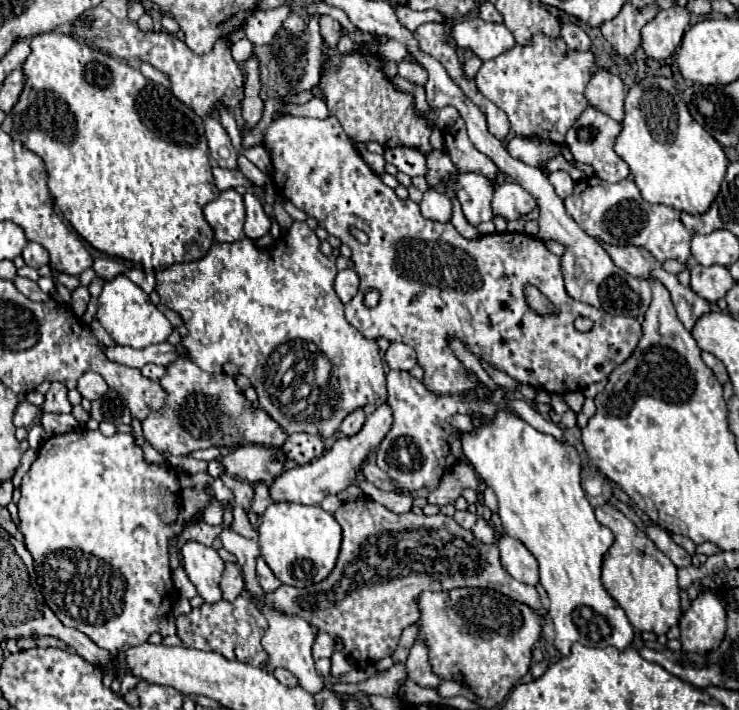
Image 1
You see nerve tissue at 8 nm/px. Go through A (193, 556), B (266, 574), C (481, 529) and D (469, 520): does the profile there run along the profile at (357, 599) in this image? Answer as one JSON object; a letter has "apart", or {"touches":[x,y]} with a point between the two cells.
{"A":"apart","B":{"touches":[273,590]},"C":{"touches":[480,539]},"D":{"touches":[460,525]}}

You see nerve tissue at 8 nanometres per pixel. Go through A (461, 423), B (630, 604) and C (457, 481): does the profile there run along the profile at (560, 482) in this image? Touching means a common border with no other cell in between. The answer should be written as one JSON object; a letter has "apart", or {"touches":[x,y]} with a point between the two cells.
{"A":{"touches":[471,425]},"B":{"touches":[601,568]},"C":{"touches":[473,468]}}

